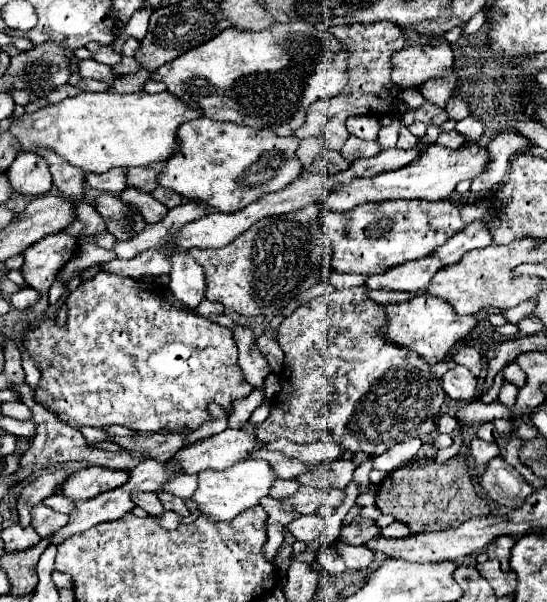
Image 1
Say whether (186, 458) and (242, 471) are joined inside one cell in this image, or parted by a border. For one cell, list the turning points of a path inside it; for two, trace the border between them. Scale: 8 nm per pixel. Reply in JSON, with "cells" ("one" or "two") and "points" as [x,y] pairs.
{"cells":"two","points":[[199,475],[199,472],[209,471],[210,469],[224,470],[230,468],[233,464],[236,464],[237,462],[247,460]]}

